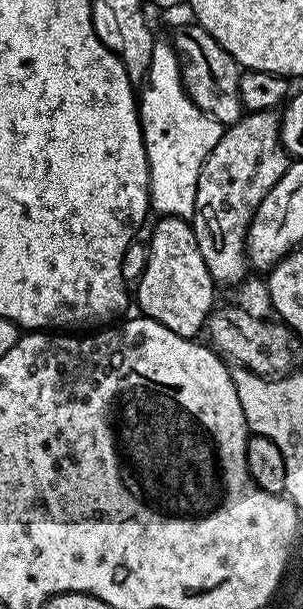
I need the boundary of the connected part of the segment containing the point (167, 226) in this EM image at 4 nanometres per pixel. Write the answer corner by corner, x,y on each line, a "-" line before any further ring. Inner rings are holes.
162,216
156,222
158,224
147,239
145,269
135,284
135,304
141,307
140,315
167,326
167,330
180,336
200,337
209,313
215,308
215,282
207,270
207,262
203,262
203,254
199,254
192,223
178,216

